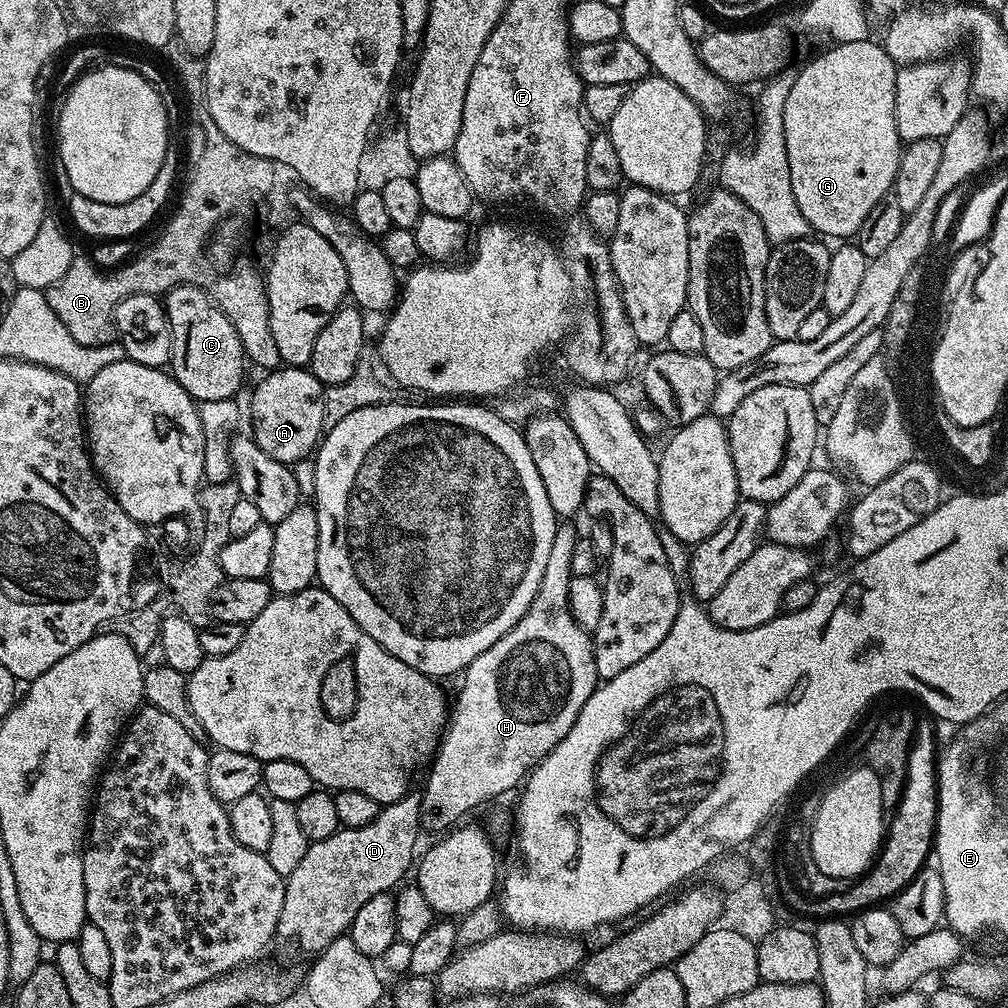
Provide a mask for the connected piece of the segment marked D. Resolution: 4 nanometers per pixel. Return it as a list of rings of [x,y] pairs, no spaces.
[[[414,788],[398,802],[383,805],[378,817],[366,826],[341,827],[339,831],[330,834],[330,838],[311,841],[301,864],[284,881],[282,914],[278,918],[275,939],[284,944],[296,944],[297,950],[310,958],[319,954],[326,946],[330,946],[334,938],[345,935],[363,903],[370,901],[375,894],[395,889],[402,882],[400,880],[404,874],[411,871],[416,858],[414,850],[422,827],[423,793]]]

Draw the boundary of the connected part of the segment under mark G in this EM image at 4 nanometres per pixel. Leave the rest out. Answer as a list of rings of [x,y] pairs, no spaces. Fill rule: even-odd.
[[[872,38],[858,42],[846,42],[845,44],[833,43],[828,47],[832,48],[826,49],[821,56],[814,57],[804,69],[799,69],[796,72],[794,86],[790,86],[790,94],[786,97],[786,106],[784,107],[786,158],[790,162],[790,186],[794,186],[794,198],[798,202],[798,210],[802,210],[809,229],[813,233],[821,232],[821,234],[816,233],[821,237],[844,236],[840,238],[852,238],[862,226],[862,222],[866,222],[866,214],[870,214],[870,210],[874,210],[874,206],[878,206],[878,202],[883,196],[891,193],[892,183],[896,180],[896,171],[900,165],[902,141],[894,126],[894,90],[896,89],[898,65],[890,58],[883,43]]]

